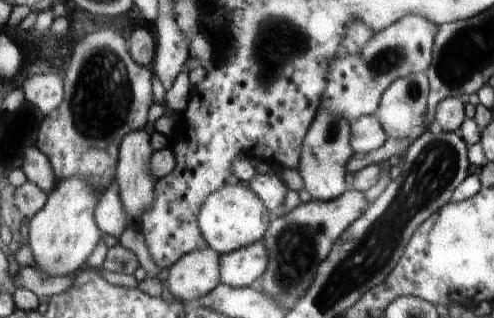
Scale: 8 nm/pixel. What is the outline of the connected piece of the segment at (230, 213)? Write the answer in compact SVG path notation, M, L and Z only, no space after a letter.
M246 183L226 185L224 189L212 193L210 199L204 203L202 215L198 217L202 233L206 235L206 241L210 243L210 249L218 251L222 257L264 241L266 233L270 231L272 219L274 217L266 201Z

